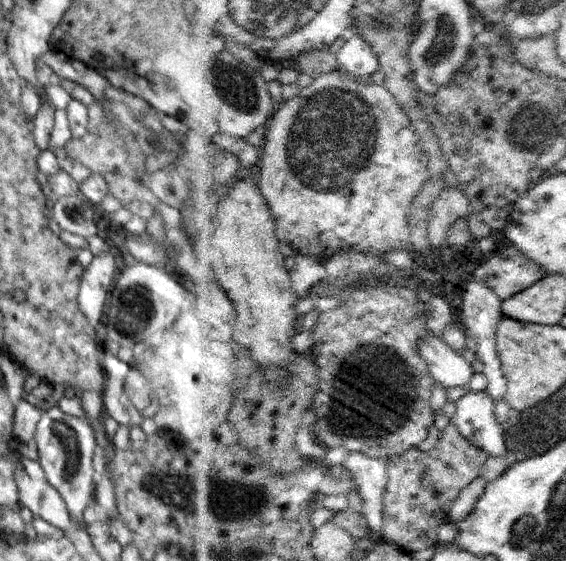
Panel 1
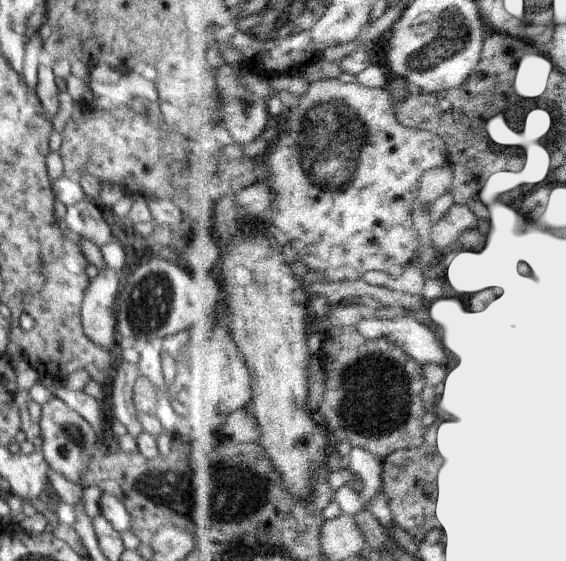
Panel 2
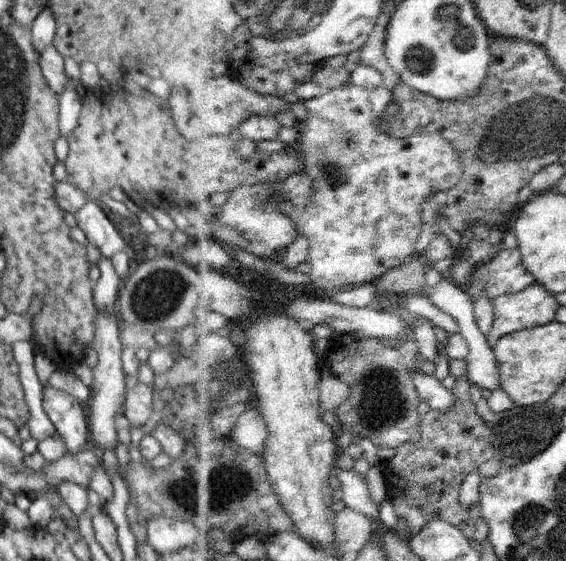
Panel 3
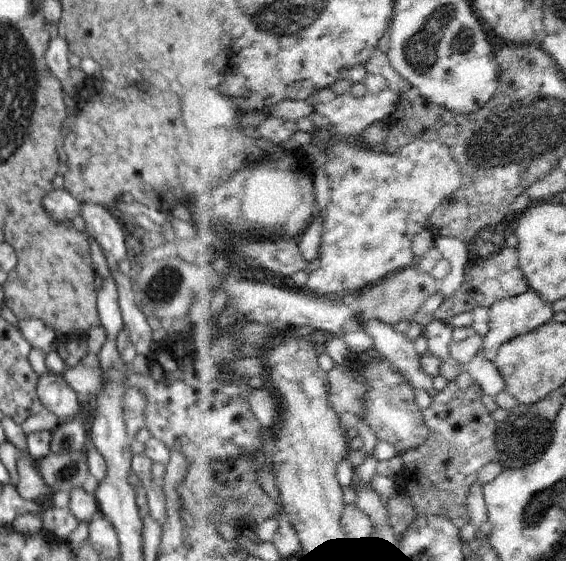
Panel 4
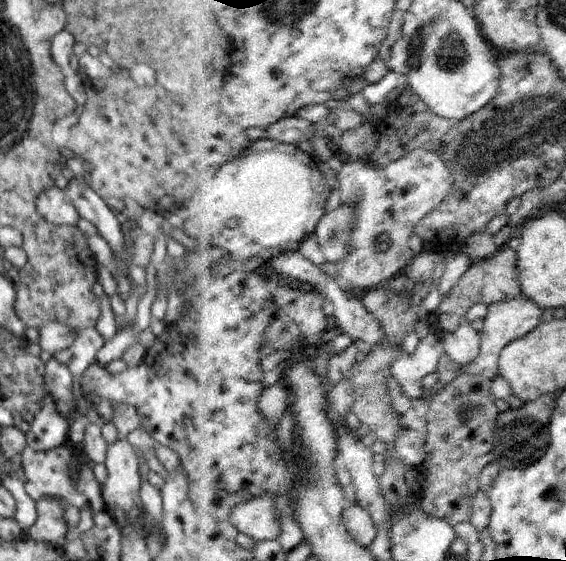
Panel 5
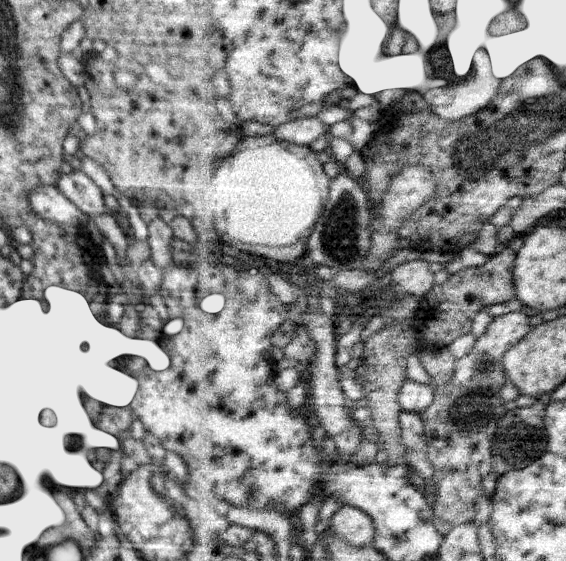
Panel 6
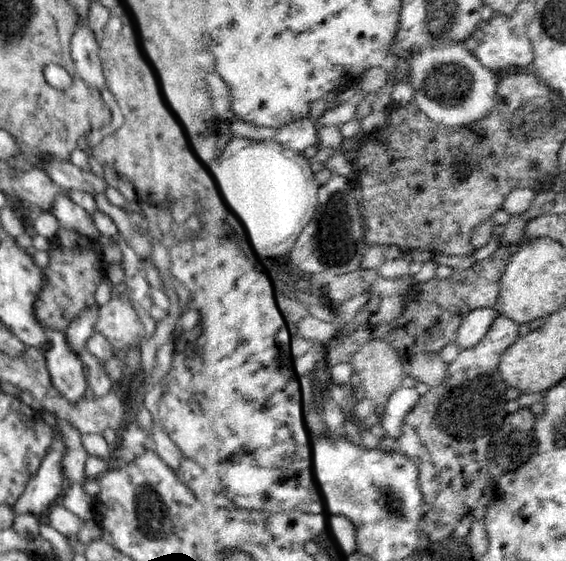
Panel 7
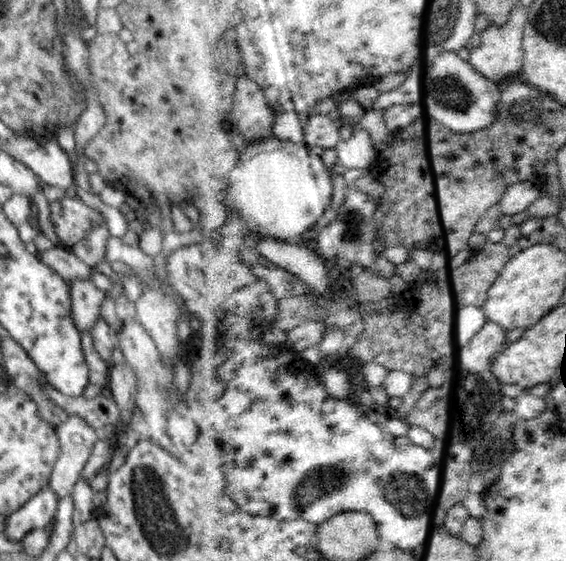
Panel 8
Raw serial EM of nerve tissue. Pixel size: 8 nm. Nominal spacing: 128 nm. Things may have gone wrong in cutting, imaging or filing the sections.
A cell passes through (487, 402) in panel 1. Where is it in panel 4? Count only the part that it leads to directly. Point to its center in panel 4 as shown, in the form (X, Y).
(399, 347)

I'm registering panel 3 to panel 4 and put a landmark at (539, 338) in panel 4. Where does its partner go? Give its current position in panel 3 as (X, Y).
(539, 338)

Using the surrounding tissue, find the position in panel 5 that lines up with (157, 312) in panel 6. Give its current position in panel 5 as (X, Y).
(157, 312)

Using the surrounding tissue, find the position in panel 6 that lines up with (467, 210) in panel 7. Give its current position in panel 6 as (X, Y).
(474, 207)

